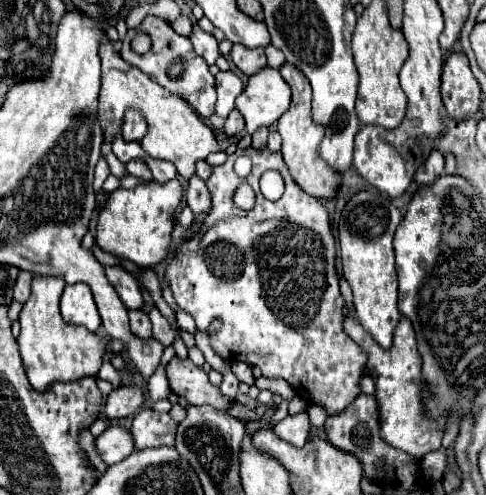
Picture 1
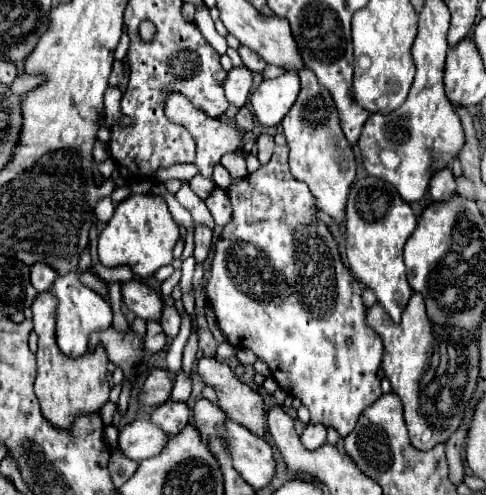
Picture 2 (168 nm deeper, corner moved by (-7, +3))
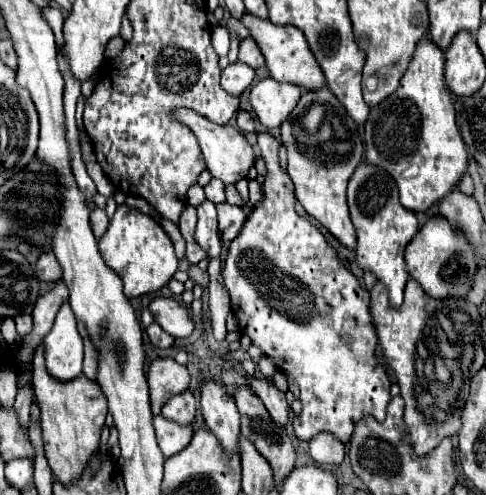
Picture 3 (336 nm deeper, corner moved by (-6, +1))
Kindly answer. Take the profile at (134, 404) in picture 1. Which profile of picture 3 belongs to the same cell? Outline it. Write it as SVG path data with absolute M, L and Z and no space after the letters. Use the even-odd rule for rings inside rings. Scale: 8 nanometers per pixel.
M157 358L151 362L149 372L149 394L151 394L151 408L153 414L161 414L163 404L183 390L189 388L189 372L185 366L177 364L173 358Z

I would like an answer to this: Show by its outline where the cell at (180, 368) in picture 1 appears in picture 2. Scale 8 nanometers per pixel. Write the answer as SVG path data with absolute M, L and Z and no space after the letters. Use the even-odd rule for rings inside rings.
M200 358L198 376L204 380L206 386L212 386L216 390L218 404L230 420L246 426L258 436L264 434L266 412L262 396L240 378L236 378L226 362L218 362L214 358Z

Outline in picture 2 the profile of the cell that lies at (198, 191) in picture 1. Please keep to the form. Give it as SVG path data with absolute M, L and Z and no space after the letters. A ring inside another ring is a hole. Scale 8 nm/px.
M214 188L212 190L212 194L206 198L206 206L208 206L208 210L210 210L210 214L212 214L212 218L214 218L214 222L218 224L218 226L224 226L228 220L230 220L230 216L232 216L232 208L230 208L230 202L228 202L228 196L226 196L226 192L222 190L222 188Z

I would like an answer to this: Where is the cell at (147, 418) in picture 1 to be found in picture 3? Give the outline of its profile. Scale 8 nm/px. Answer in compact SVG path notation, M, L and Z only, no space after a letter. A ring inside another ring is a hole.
M185 390L183 394L167 400L161 410L161 414L167 420L173 420L177 424L191 424L195 420L195 412L197 412L197 400L191 390Z

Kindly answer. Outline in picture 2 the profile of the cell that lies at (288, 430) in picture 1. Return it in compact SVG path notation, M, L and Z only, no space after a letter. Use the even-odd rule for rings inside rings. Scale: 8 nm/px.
M306 424L300 440L308 450L320 448L326 442L326 426L324 424Z

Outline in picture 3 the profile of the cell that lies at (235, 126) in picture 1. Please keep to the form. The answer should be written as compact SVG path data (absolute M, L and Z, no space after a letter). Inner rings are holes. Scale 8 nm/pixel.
M239 110L239 114L237 114L237 126L239 126L239 130L243 130L243 132L255 132L255 120L253 120L251 112Z

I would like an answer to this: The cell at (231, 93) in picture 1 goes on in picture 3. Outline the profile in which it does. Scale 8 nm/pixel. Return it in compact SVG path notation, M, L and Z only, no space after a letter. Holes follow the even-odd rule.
M233 62L229 64L223 74L221 74L221 86L229 92L229 94L235 94L235 96L241 96L243 90L253 82L255 78L255 70L243 62Z

